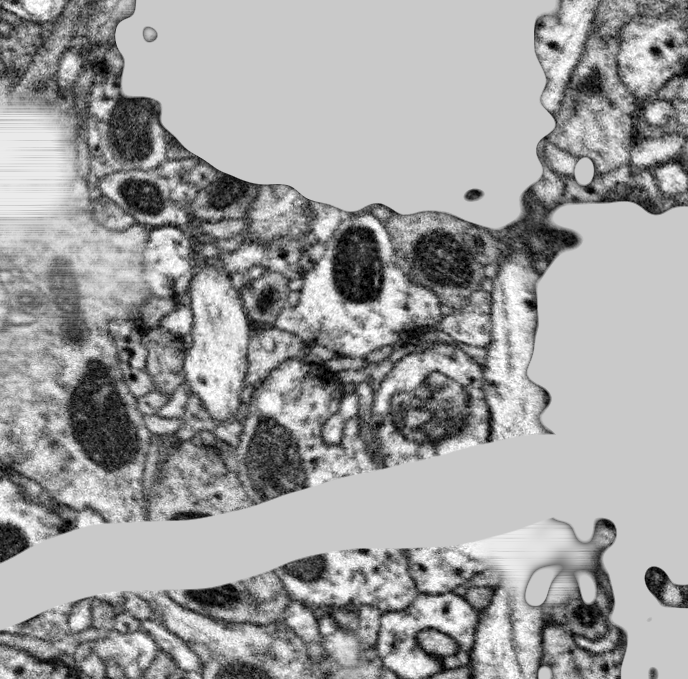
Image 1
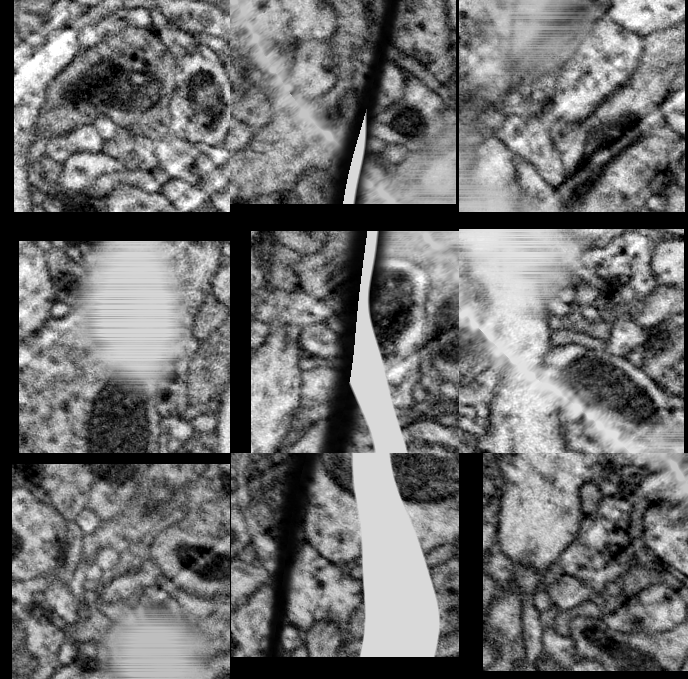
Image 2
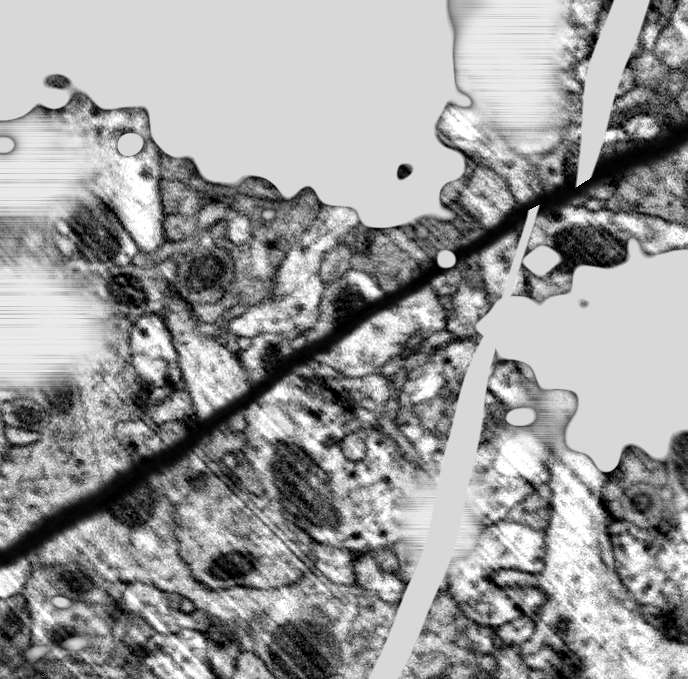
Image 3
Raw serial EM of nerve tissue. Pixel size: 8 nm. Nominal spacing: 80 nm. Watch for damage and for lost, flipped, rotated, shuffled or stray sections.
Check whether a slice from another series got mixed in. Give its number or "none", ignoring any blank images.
none

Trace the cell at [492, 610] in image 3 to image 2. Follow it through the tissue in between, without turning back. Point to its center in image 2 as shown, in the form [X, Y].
[311, 588]

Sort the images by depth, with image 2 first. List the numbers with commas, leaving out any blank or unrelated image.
2, 1, 3

